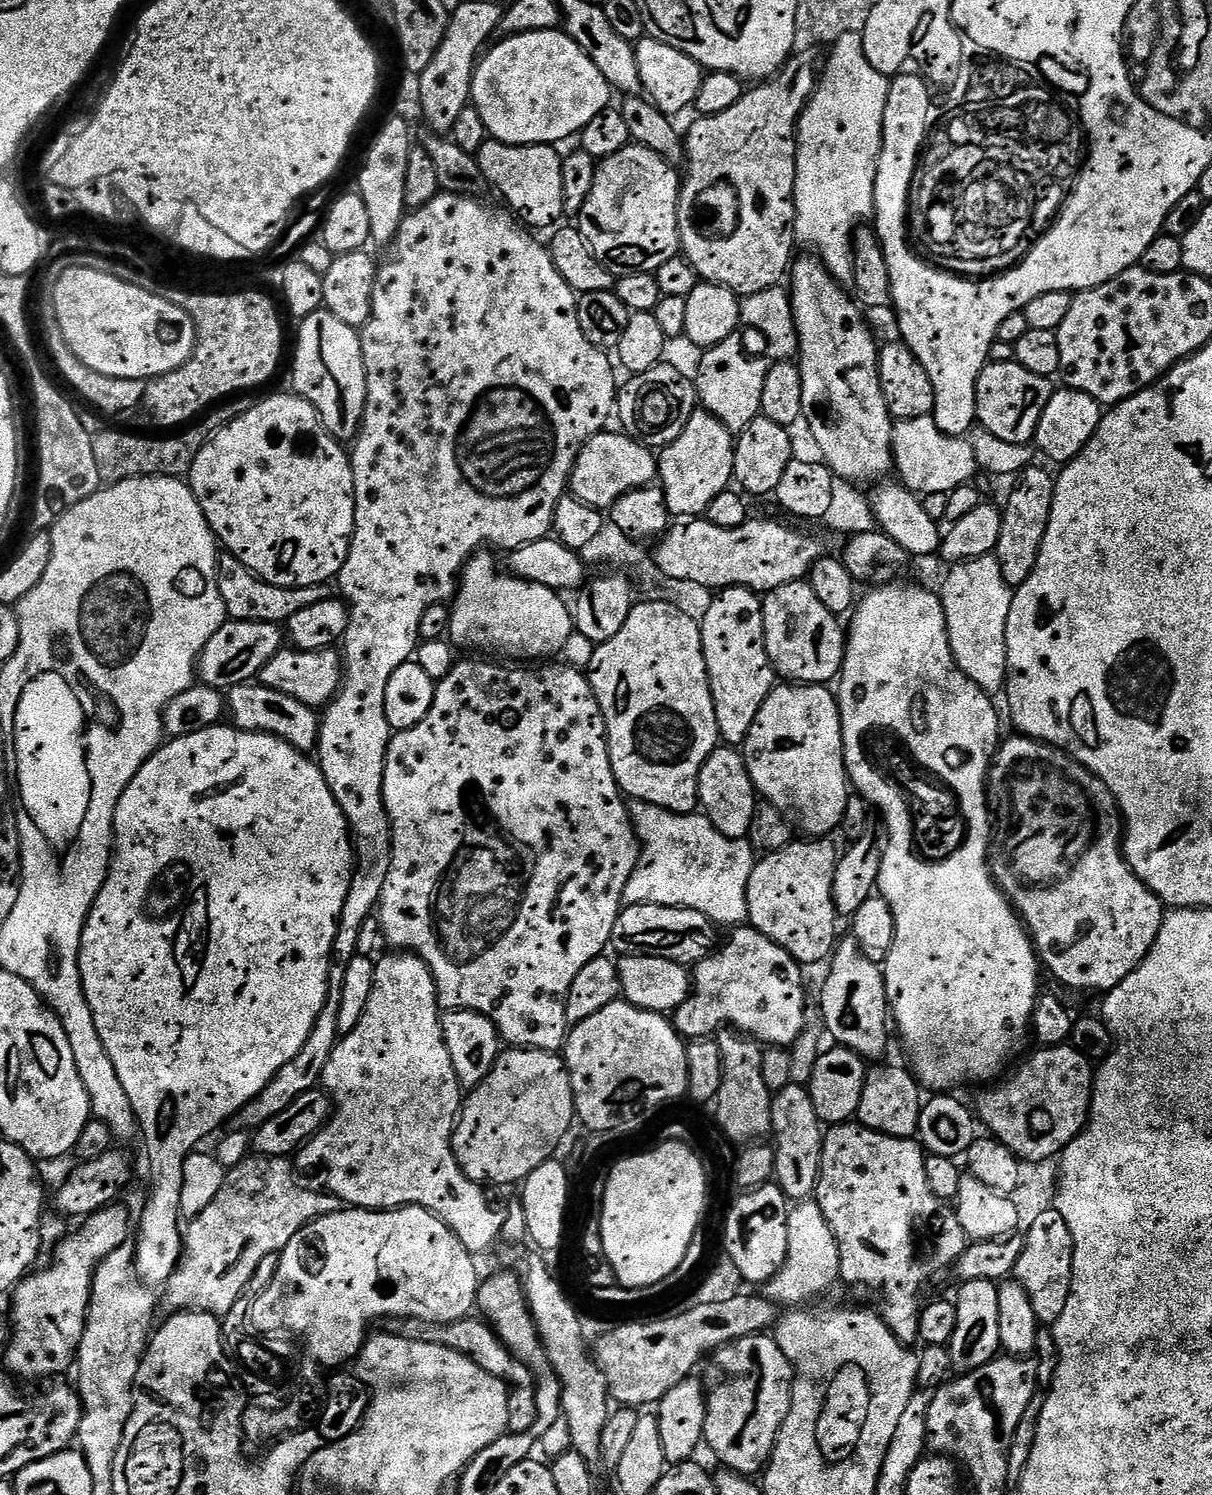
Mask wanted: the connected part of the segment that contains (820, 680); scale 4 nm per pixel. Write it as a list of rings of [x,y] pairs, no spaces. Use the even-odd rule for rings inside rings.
[[[795,580],[767,593],[762,603],[766,654],[777,673],[785,681],[798,684],[824,686],[835,681],[844,667],[846,628],[833,612],[822,606],[811,586],[804,580]]]

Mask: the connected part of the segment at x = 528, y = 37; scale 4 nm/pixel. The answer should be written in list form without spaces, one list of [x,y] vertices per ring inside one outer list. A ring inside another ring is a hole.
[[[553,30],[550,32],[518,32],[504,38],[501,44],[493,43],[491,47],[483,53],[482,59],[477,63],[476,73],[472,76],[472,99],[471,103],[478,110],[478,114],[482,114],[482,122],[486,122],[486,130],[489,137],[494,140],[500,140],[504,144],[551,144],[559,145],[559,140],[568,140],[575,137],[590,122],[590,118],[602,114],[604,108],[609,107],[611,96],[614,96],[614,90],[606,82],[606,78],[602,78],[602,70],[598,70],[598,66],[594,66],[594,62],[590,62],[590,58],[582,50],[582,46],[578,46],[578,42],[574,42],[568,37],[567,32],[563,30]]]

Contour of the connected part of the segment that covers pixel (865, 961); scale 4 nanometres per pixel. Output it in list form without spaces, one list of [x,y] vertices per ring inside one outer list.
[[[852,934],[841,939],[834,949],[830,965],[832,969],[824,980],[824,989],[820,992],[820,1010],[824,1014],[824,1024],[828,1032],[833,1036],[835,1043],[841,1048],[849,1048],[851,1052],[857,1052],[865,1061],[880,1062],[885,1059],[884,1051],[888,1048],[888,1024],[890,1028],[890,1009],[888,995],[884,985],[884,974],[881,965],[870,962],[866,954],[860,949],[860,943]]]

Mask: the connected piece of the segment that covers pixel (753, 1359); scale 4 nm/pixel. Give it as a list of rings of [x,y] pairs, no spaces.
[[[768,1334],[738,1338],[732,1344],[726,1344],[723,1348],[719,1349],[719,1351],[715,1353],[714,1359],[716,1359],[717,1366],[720,1367],[721,1374],[724,1375],[724,1381],[722,1381],[713,1392],[711,1389],[706,1396],[708,1402],[708,1417],[706,1418],[706,1426],[704,1427],[704,1438],[707,1447],[712,1447],[713,1454],[724,1463],[721,1465],[723,1465],[725,1469],[734,1472],[743,1472],[745,1474],[756,1474],[752,1473],[756,1471],[759,1473],[761,1469],[767,1465],[768,1461],[772,1459],[772,1451],[776,1449],[776,1442],[780,1438],[780,1431],[784,1429],[784,1423],[792,1409],[792,1382],[794,1379],[792,1364],[786,1358],[786,1354],[778,1346],[776,1339]]]

